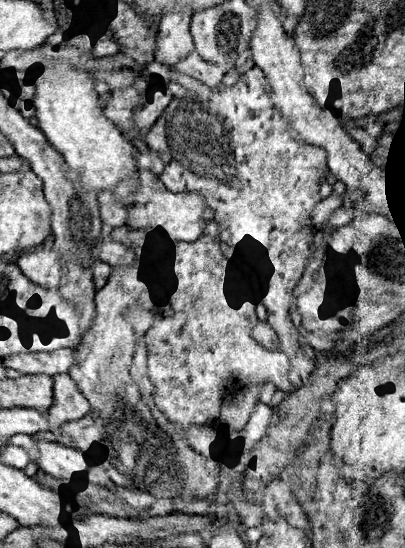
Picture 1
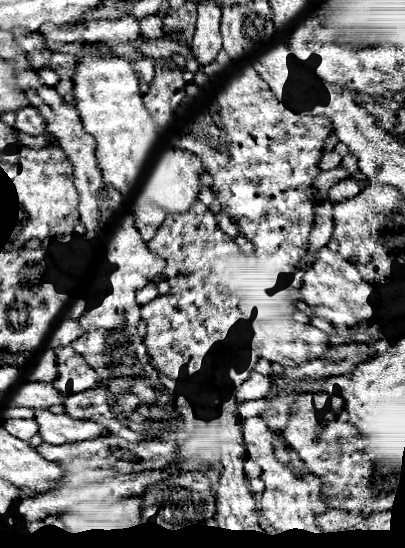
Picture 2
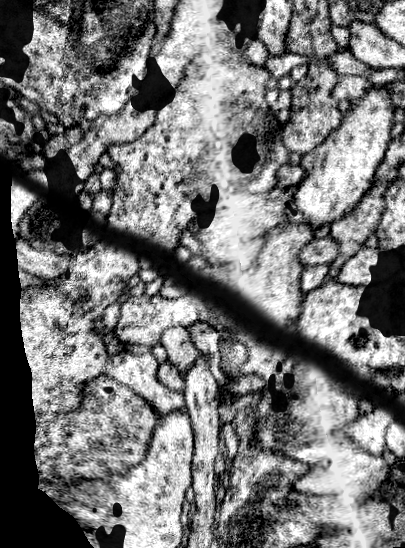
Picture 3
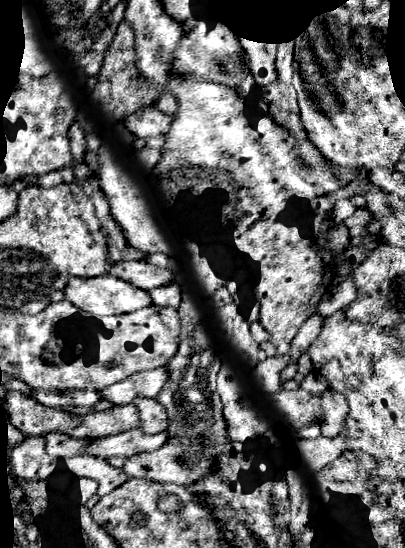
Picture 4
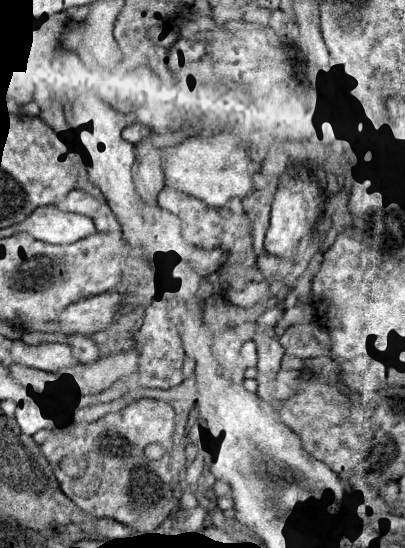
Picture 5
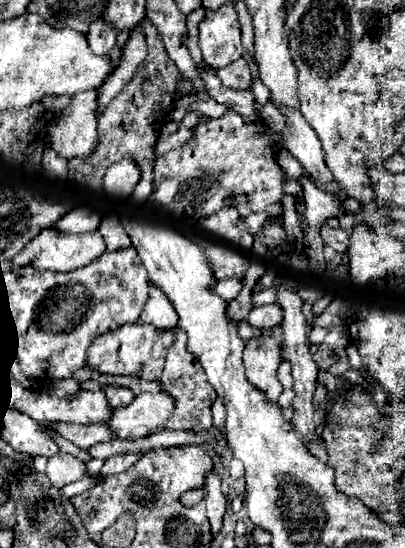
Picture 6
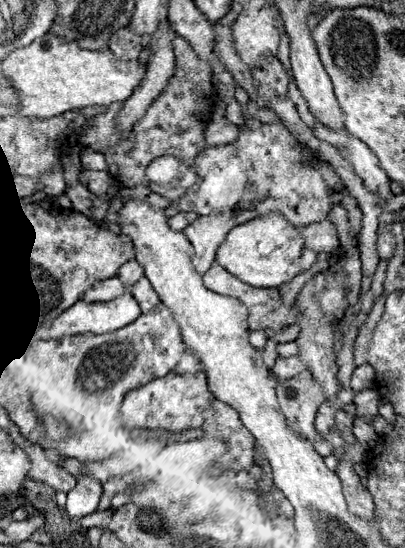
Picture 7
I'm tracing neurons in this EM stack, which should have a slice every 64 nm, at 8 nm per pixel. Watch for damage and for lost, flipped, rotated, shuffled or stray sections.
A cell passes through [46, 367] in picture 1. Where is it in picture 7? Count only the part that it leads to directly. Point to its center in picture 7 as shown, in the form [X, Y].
[178, 402]

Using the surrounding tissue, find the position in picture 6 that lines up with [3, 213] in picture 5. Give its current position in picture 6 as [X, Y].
[9, 240]

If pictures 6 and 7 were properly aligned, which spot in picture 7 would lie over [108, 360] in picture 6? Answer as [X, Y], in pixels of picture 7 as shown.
[137, 414]

